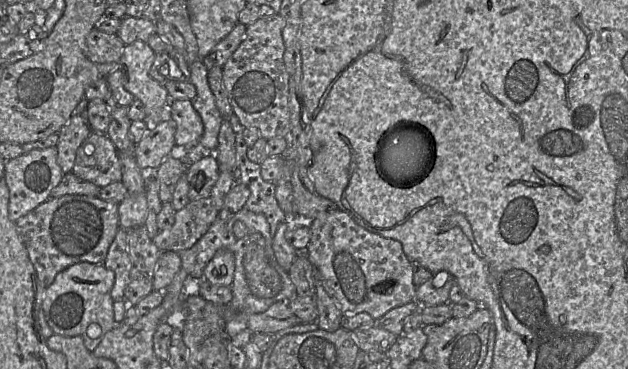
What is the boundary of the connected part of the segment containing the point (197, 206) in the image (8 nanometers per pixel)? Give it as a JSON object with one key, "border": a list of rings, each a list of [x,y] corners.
{"border":[[[211,197],[190,201],[176,212],[174,224],[169,229],[161,230],[152,240],[161,252],[180,253],[195,245],[218,215]]]}

